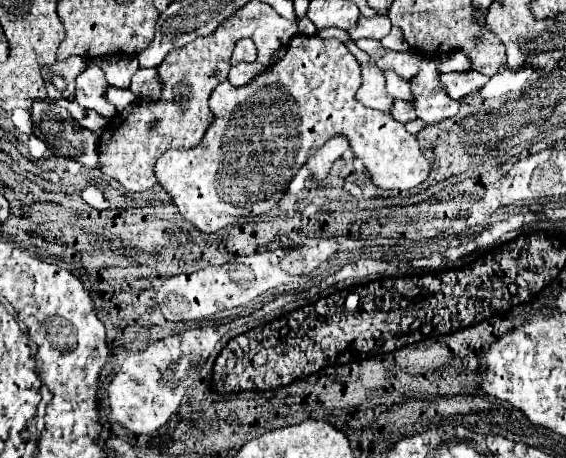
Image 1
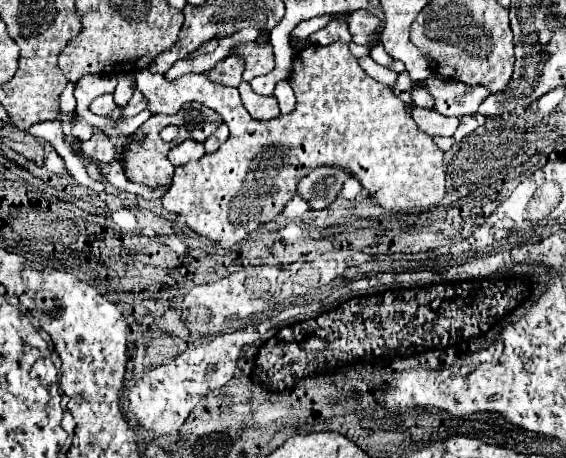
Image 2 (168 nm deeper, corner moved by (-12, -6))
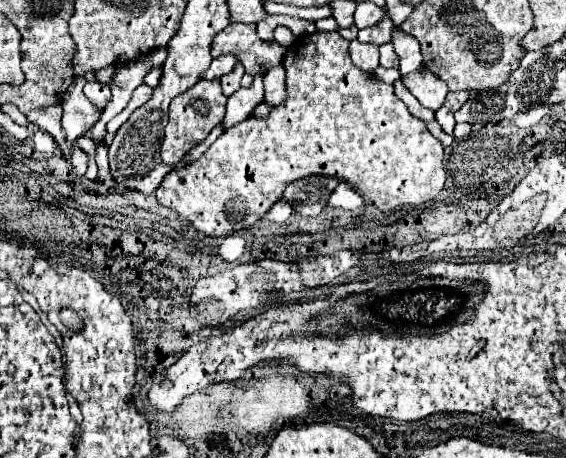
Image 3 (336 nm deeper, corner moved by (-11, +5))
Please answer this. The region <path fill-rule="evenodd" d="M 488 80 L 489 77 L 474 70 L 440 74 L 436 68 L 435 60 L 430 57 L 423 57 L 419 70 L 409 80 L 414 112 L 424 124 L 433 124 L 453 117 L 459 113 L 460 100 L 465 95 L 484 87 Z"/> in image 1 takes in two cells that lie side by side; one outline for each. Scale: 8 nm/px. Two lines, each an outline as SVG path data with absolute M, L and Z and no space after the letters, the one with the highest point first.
M423 57L409 85L414 112L424 124L437 123L459 113L460 100L448 95L433 58Z
M474 70L441 74L441 81L448 95L454 100L462 100L465 95L474 93L484 87L488 80L489 77Z

